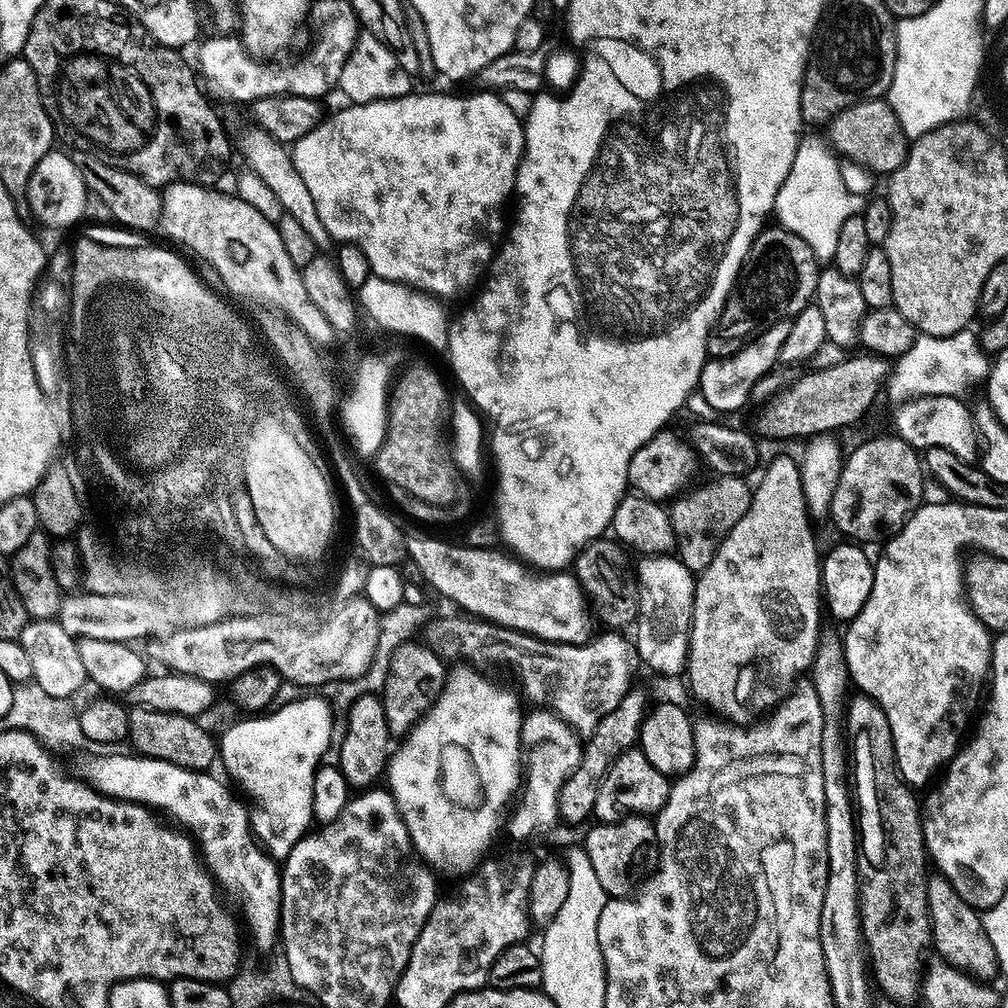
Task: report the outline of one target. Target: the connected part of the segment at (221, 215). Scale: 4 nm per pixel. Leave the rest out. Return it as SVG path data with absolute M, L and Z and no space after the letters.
M177 180L174 184L169 184L163 189L160 197L160 223L158 225L159 231L164 231L166 235L172 240L177 240L180 244L185 244L190 251L199 258L205 265L220 269L220 272L224 272L224 280L228 280L228 284L232 284L232 288L236 288L236 292L252 292L253 295L264 296L265 299L276 301L276 304L281 304L284 308L288 308L288 311L292 312L292 316L296 317L296 320L300 320L300 323L304 325L304 328L308 329L308 332L322 332L322 340L328 340L330 324L324 318L322 311L316 312L316 308L312 308L312 304L308 304L310 300L305 300L304 292L306 287L300 283L301 269L297 268L294 262L290 262L290 254L286 254L286 246L282 246L282 238L280 237L279 227L275 223L268 221L254 208L250 206L249 202L246 202L231 191L219 192L219 187L209 186L207 184L198 184L195 182L189 182L186 180Z

